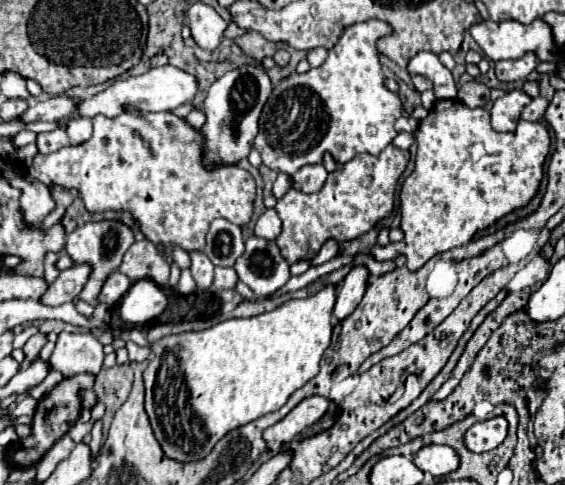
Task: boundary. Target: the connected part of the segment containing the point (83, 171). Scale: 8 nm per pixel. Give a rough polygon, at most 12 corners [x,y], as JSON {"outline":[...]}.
{"outline":[[172,113],[94,117],[30,177],[86,209],[130,211],[154,245],[202,251],[246,225],[256,183],[202,165]]}

